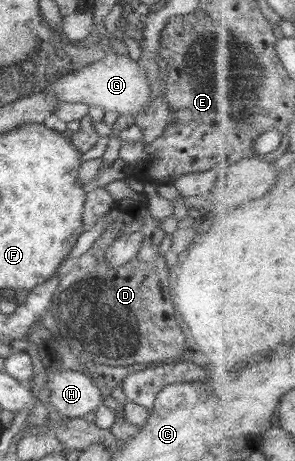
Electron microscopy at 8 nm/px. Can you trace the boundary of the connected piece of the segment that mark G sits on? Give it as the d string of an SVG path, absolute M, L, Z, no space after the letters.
M104 46L105 56L83 68L74 69L70 74L61 74L45 89L47 95L51 95L56 102L82 103L87 107L96 105L102 111L114 112L118 115L142 114L149 102L149 85L146 81L143 69L136 60L128 56L118 55Z

